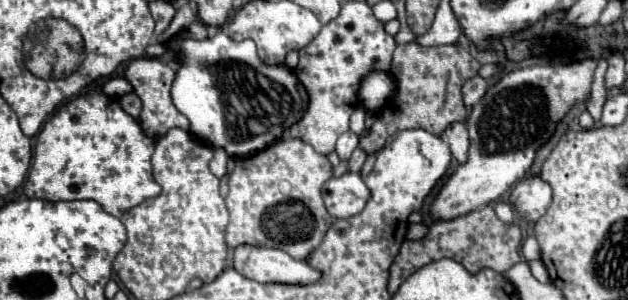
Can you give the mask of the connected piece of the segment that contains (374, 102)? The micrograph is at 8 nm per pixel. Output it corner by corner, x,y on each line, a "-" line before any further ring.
373,71
361,83
359,101
367,111
375,111
387,101
387,97
391,97
393,91
395,91
393,77
385,71

